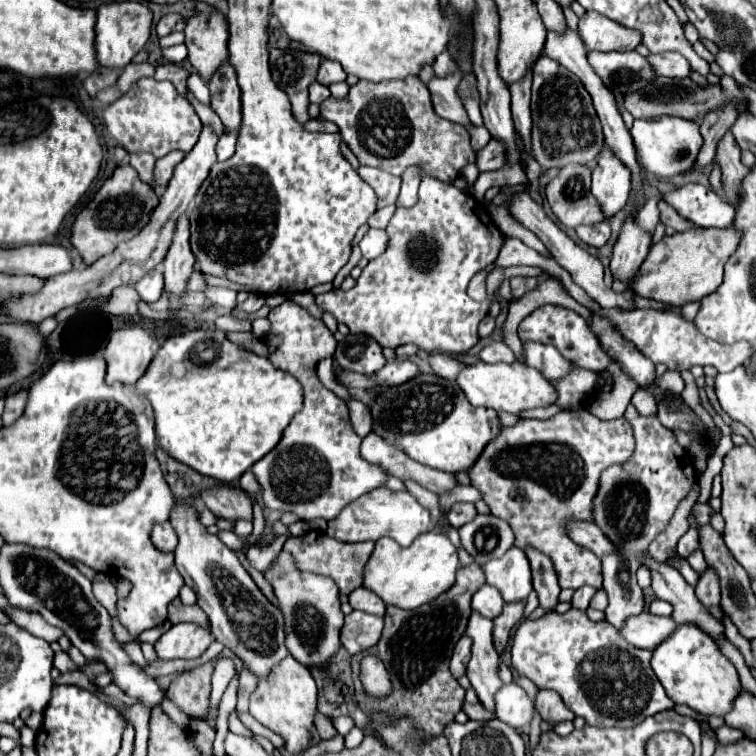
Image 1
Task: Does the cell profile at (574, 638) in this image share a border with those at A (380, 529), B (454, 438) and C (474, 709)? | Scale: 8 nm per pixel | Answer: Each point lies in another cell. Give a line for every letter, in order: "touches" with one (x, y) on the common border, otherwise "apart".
A: apart
B: apart
C: apart

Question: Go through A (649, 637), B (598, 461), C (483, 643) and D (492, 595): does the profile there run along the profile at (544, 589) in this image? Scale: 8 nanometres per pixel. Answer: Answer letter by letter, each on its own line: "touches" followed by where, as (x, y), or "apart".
A: apart
B: touches (551, 562)
C: apart
D: apart

